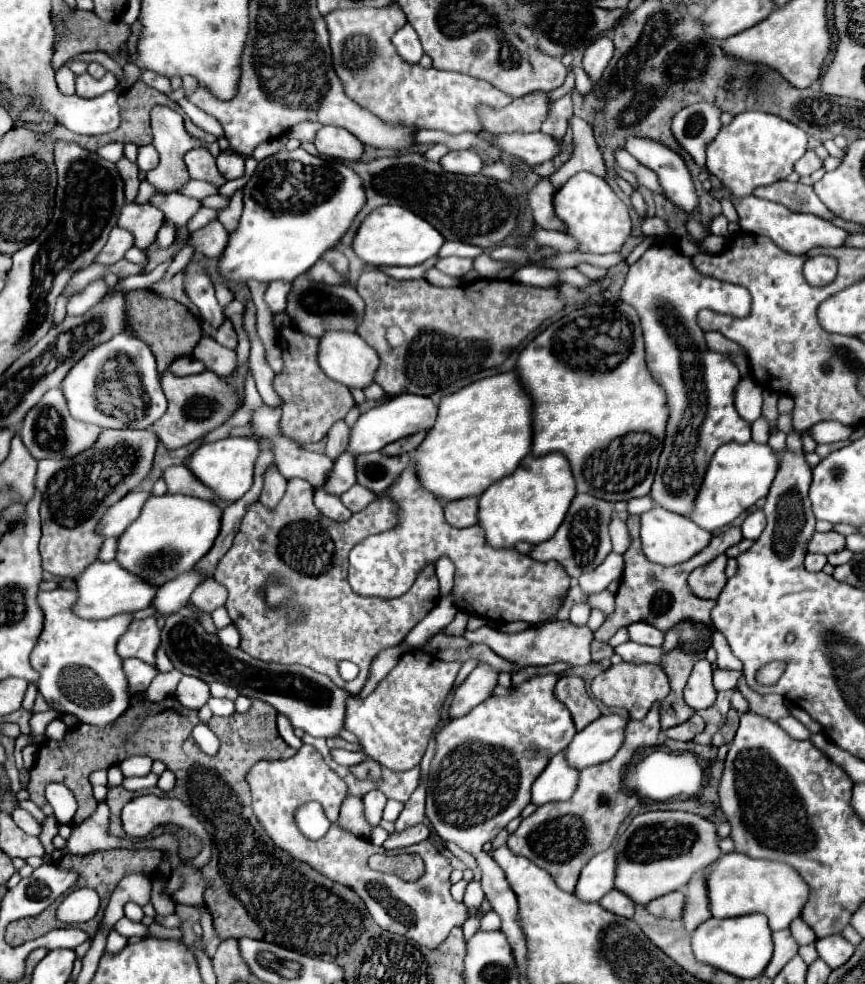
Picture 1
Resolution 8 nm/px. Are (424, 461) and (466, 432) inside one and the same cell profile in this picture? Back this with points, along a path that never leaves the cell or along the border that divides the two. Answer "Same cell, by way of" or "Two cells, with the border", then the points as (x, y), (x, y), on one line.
Same cell, by way of (446, 449)

